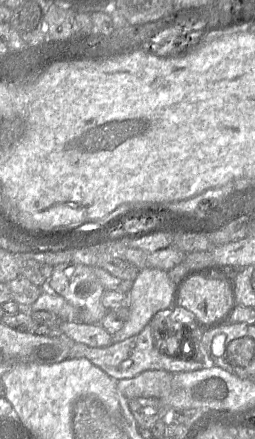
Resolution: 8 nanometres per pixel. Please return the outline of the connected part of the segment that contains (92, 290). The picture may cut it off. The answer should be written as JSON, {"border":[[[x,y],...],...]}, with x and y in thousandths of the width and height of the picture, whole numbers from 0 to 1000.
{"border":[[[247,599],[208,608],[200,633],[184,640],[192,661],[200,658],[243,674],[267,690],[322,708],[322,736],[392,738],[420,706],[400,692],[408,654],[380,633],[365,608]]]}

